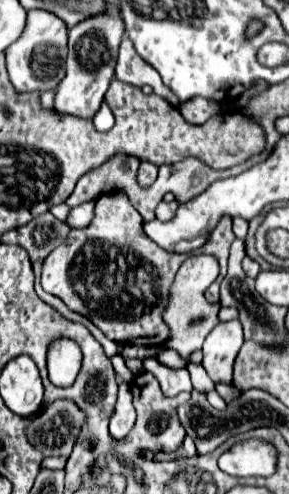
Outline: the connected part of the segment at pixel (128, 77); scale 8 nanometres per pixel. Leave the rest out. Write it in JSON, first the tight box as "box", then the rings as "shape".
{"box":[115,38,179,106],"shape":[[[123,38],[121,48],[119,48],[119,62],[115,68],[115,78],[119,82],[133,84],[137,88],[149,84],[155,94],[165,98],[169,104],[179,106],[179,98],[161,82],[161,76],[157,74],[157,70],[135,52],[131,40],[127,40],[127,38]]]}

